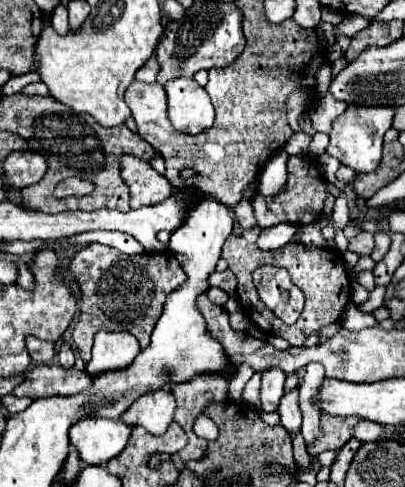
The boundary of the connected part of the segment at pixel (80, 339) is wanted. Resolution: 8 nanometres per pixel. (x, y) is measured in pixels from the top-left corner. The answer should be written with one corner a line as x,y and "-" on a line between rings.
101,243
81,249
71,261
71,273
83,293
81,315
73,327
73,343
83,361
91,359
93,335
97,331
129,331
137,337
141,349
145,349
167,295
185,281
185,273
173,253
143,251
139,255
125,255

